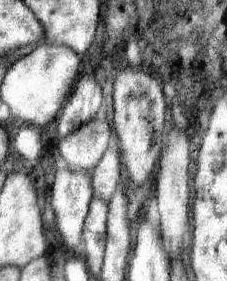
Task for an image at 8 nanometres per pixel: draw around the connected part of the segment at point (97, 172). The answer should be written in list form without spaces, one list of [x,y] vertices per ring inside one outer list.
[[[111,144],[91,171],[93,197],[101,197],[107,202],[113,196],[121,178],[122,162],[116,148],[116,145]]]

